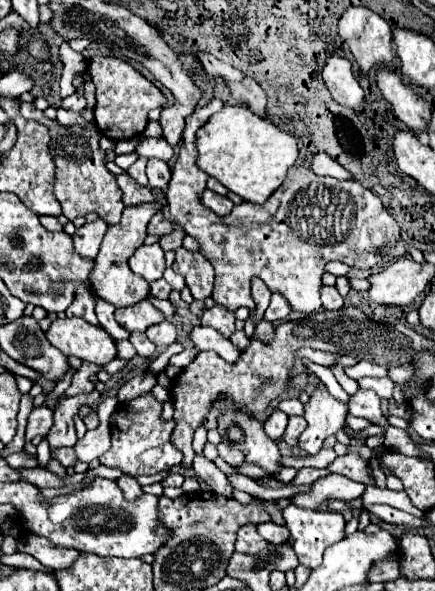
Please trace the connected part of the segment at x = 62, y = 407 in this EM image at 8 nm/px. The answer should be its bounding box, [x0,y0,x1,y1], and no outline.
[48,390,100,450]

